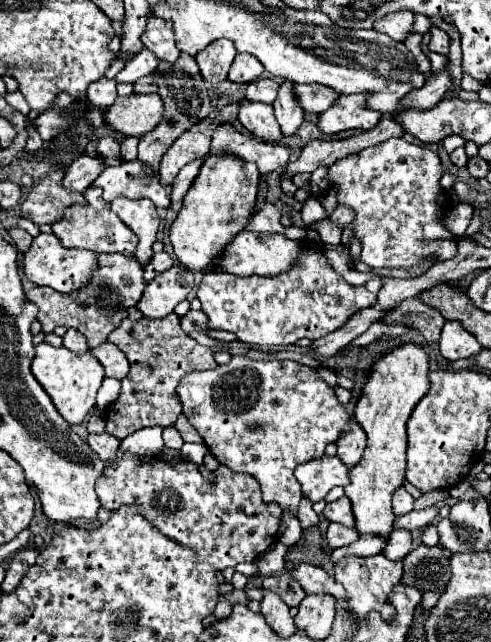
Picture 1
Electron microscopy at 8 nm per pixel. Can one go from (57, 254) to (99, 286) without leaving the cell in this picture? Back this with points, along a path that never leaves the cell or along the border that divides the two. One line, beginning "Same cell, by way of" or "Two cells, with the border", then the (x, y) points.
Two cells, with the border (36, 286), (50, 287), (56, 290), (56, 292), (63, 293), (81, 290), (84, 286), (89, 285), (94, 270), (98, 269), (97, 257), (99, 255)

